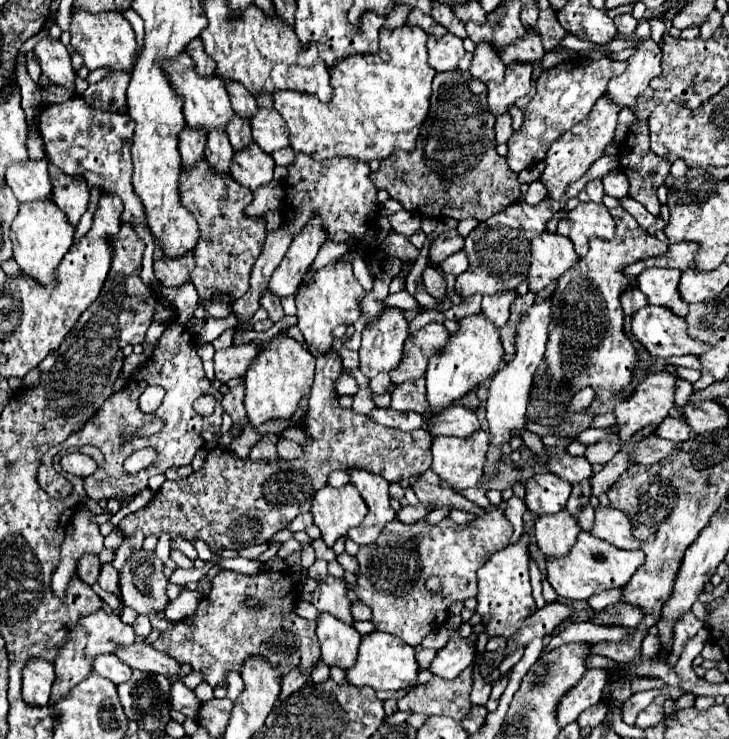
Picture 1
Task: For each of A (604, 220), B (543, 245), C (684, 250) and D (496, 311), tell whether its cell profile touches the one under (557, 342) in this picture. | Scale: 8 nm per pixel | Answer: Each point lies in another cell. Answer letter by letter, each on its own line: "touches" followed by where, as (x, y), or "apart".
A: touches (599, 236)
B: touches (570, 269)
C: touches (657, 254)
D: apart

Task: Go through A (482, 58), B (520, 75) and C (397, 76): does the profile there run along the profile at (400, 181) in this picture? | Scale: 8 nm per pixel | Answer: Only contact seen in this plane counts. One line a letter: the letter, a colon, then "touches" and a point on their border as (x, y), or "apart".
A: touches (476, 78)
B: touches (488, 103)
C: touches (420, 125)

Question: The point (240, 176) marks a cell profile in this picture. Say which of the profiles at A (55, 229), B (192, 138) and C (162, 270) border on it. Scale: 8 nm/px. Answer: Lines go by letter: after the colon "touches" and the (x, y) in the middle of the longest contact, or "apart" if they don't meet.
A: apart
B: apart
C: apart

